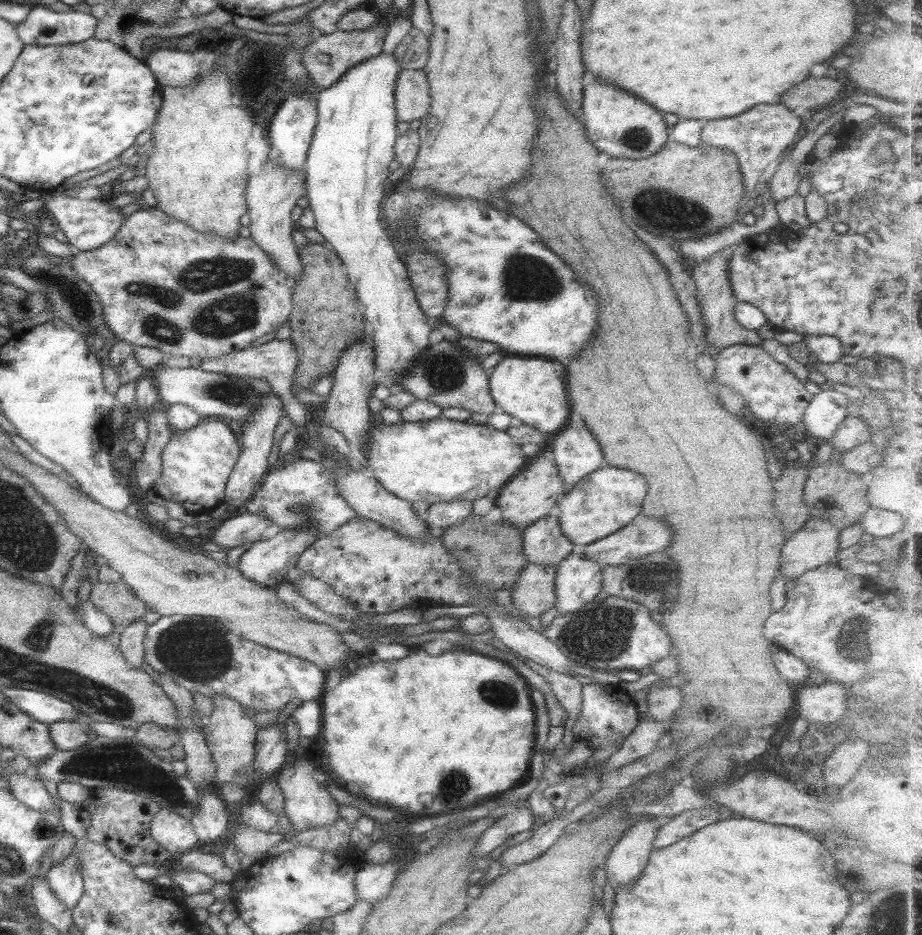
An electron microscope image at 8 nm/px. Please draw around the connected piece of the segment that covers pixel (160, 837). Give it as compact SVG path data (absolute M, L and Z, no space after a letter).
M160 808L148 829L151 839L171 856L179 857L199 846L189 820L168 810Z

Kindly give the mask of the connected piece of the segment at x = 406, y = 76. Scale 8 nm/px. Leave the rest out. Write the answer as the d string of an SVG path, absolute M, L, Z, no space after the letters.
M400 70L395 79L393 94L397 122L409 123L426 116L430 96L422 70Z

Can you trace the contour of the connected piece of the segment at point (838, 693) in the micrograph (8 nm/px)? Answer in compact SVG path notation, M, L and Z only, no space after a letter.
M825 681L820 685L809 685L802 688L795 698L795 712L797 717L805 722L837 722L839 716L845 712L847 690L841 684Z

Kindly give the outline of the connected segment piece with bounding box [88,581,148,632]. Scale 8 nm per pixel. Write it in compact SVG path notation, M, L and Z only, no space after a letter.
M124 582L94 584L88 601L111 622L120 632L134 620L142 618L148 608L141 602Z

